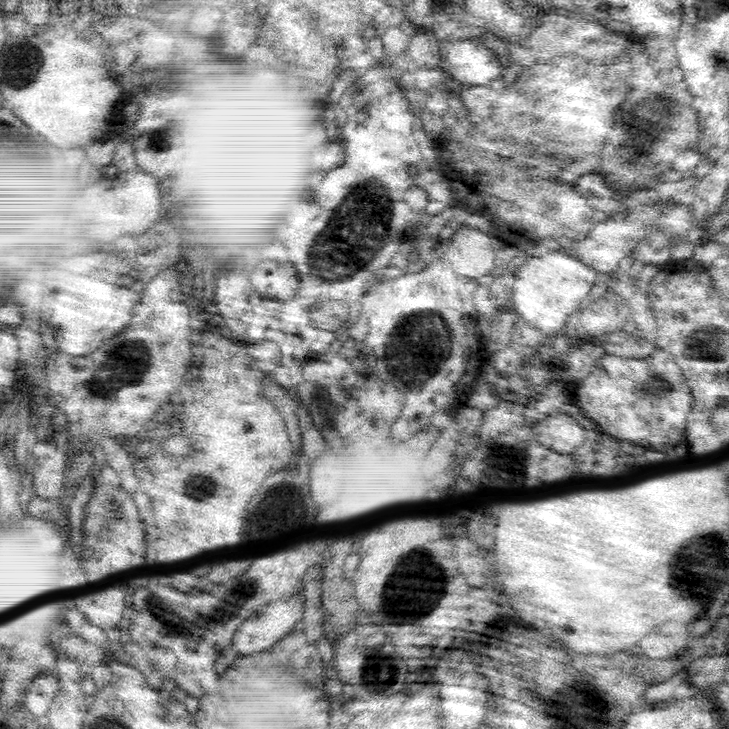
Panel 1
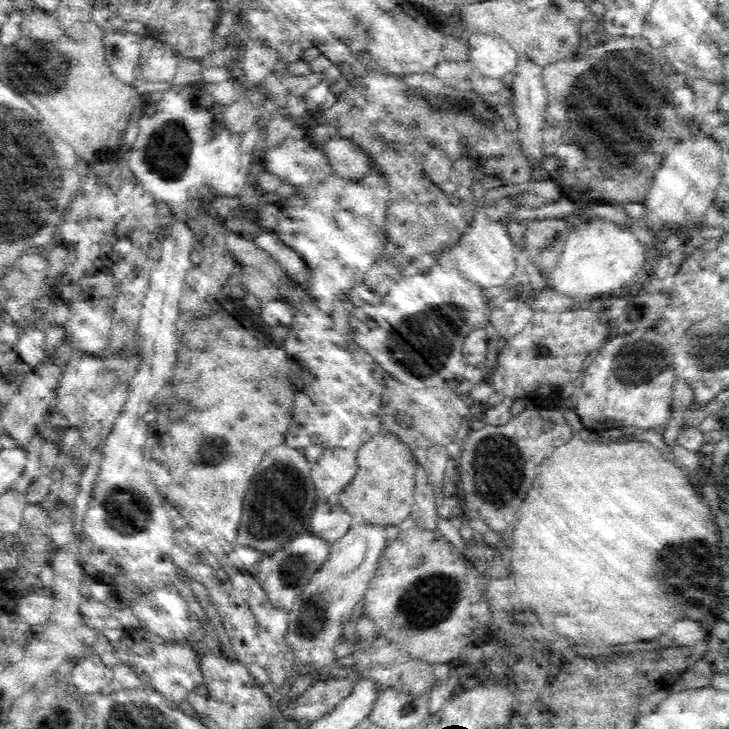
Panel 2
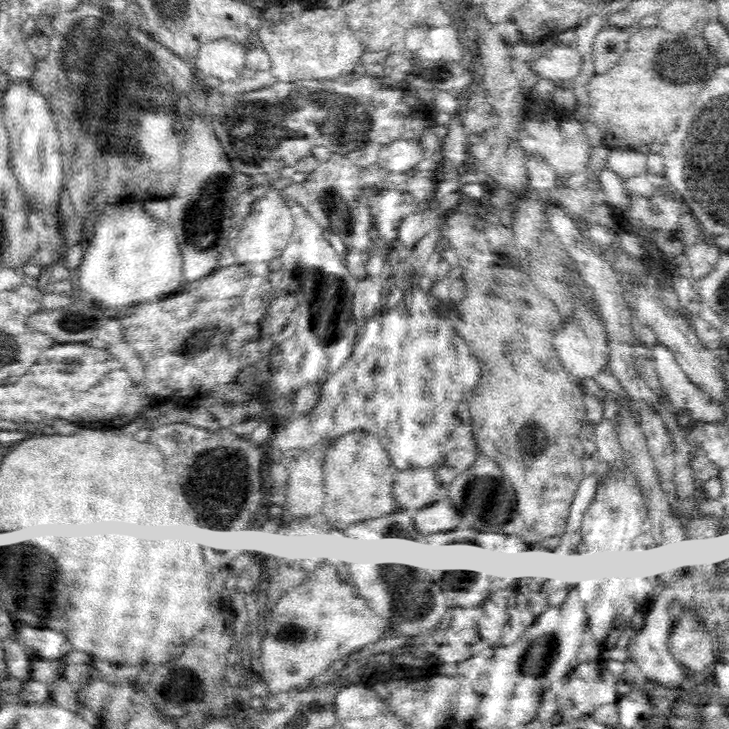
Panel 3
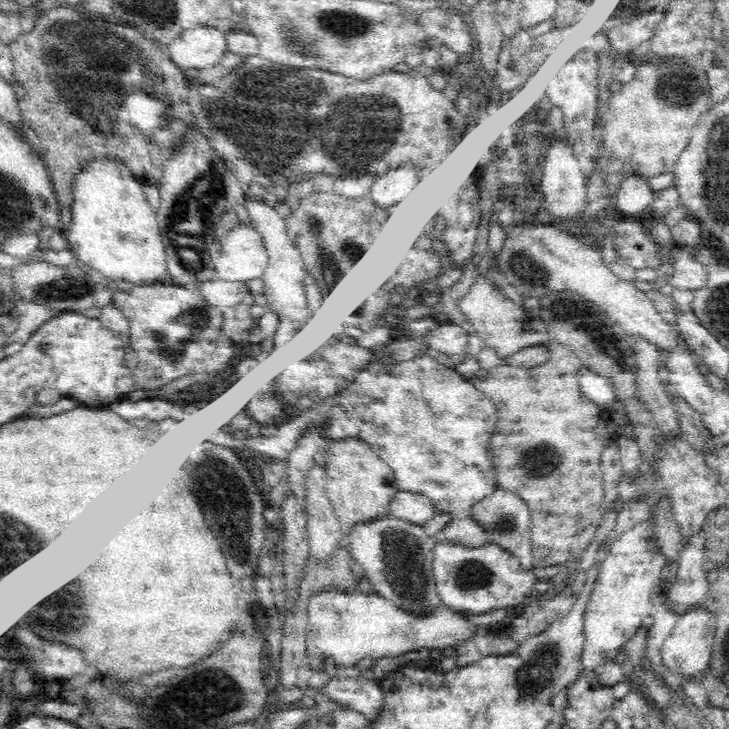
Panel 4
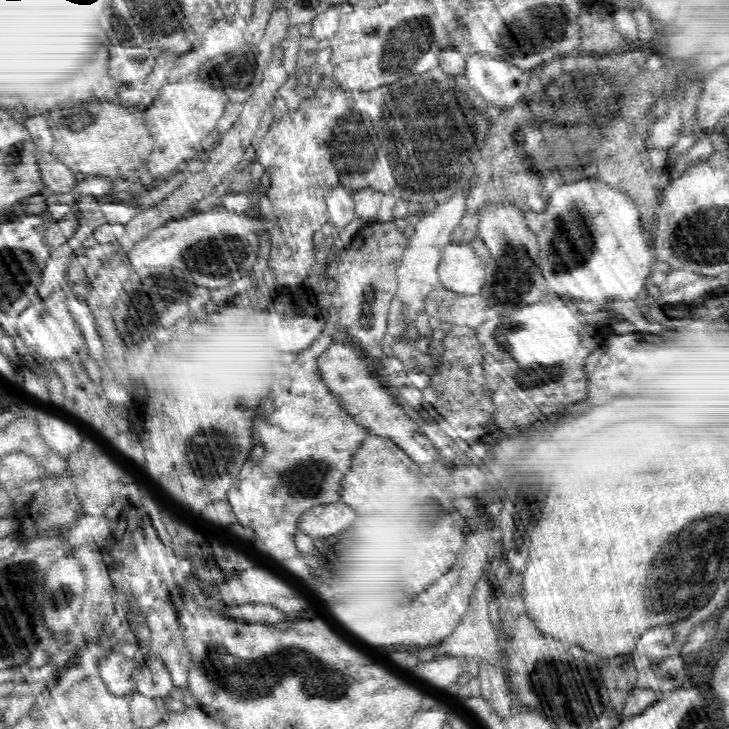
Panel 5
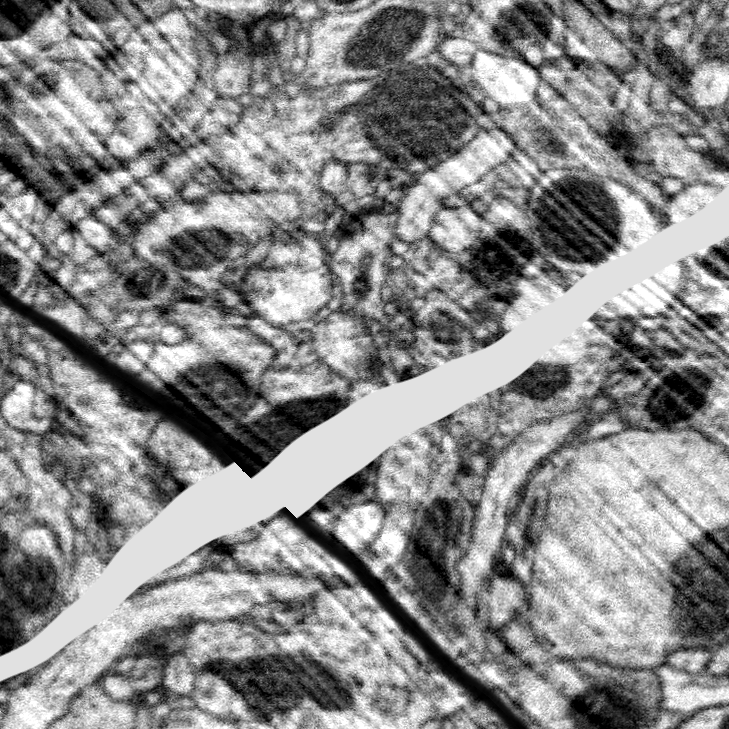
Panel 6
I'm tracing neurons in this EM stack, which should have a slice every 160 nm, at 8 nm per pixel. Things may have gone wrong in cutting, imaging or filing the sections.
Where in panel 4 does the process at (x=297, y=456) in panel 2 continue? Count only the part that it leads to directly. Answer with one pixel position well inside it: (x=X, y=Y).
(x=507, y=525)

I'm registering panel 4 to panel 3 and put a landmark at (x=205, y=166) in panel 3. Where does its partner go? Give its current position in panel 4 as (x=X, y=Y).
(x=185, y=157)

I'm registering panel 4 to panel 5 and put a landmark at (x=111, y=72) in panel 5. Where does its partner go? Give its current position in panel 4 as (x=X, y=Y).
(x=643, y=43)

